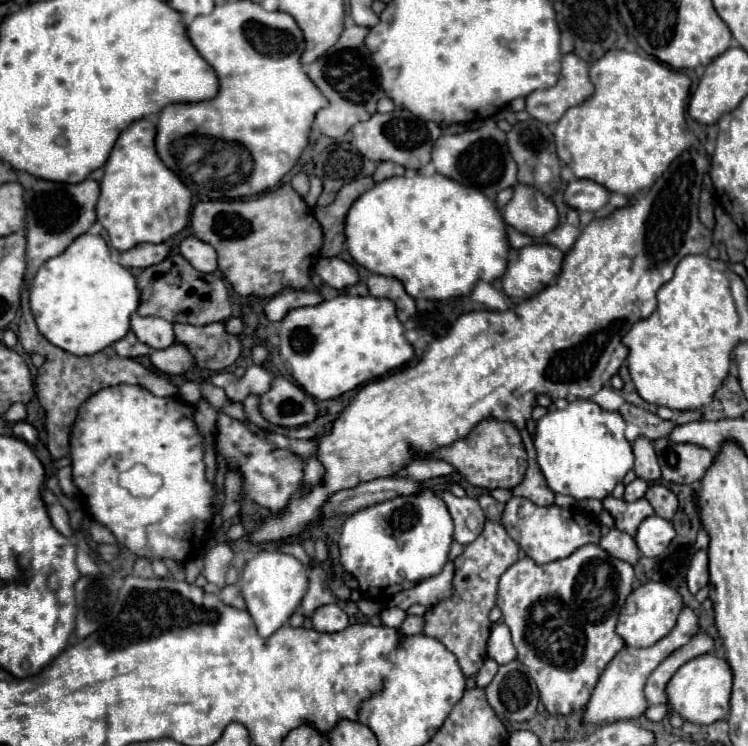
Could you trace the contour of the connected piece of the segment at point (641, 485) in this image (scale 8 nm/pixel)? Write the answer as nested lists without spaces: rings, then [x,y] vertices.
[[[636,478],[634,482],[630,482],[630,484],[626,486],[622,500],[626,500],[626,502],[634,502],[634,500],[642,498],[642,496],[646,494],[646,490],[648,490],[648,482],[646,482],[646,480]]]

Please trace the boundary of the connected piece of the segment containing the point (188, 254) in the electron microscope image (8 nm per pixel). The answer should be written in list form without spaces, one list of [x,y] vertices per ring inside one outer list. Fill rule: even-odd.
[[[196,236],[184,238],[180,244],[180,254],[198,270],[204,274],[216,272],[216,250],[210,244],[204,244]]]

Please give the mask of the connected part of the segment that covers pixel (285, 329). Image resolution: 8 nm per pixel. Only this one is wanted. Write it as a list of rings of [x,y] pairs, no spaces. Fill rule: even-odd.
[[[340,294],[312,308],[294,308],[284,316],[280,322],[280,356],[292,366],[292,376],[310,396],[316,400],[330,400],[404,367],[413,359],[414,348],[404,338],[404,326],[396,318],[392,300]]]

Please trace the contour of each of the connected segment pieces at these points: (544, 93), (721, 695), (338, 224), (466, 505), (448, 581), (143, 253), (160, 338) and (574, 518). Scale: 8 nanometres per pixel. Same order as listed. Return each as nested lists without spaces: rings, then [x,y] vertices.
[[[566,54],[562,58],[558,84],[532,92],[526,98],[526,112],[544,124],[558,122],[568,108],[588,100],[592,92],[594,86],[588,78],[588,64],[576,54]]]
[[[706,652],[704,656],[698,656],[690,662],[686,662],[668,682],[668,700],[670,708],[680,712],[680,716],[688,722],[696,724],[714,724],[716,720],[722,720],[730,706],[730,692],[732,692],[732,670],[726,662],[726,658],[718,656],[716,652]]]
[[[364,176],[360,180],[354,180],[350,184],[346,184],[336,200],[324,208],[314,208],[314,216],[316,220],[322,224],[324,228],[324,246],[322,246],[322,258],[328,256],[338,256],[344,248],[346,236],[344,236],[344,220],[346,214],[350,210],[350,206],[354,204],[354,200],[358,196],[362,196],[366,190],[370,190],[374,186],[374,180],[370,176]]]
[[[442,492],[440,496],[446,502],[450,516],[454,520],[454,540],[464,546],[476,540],[476,536],[480,536],[484,522],[486,522],[486,516],[480,510],[478,500],[470,496],[458,498],[452,492]]]
[[[448,562],[438,576],[426,578],[420,584],[412,586],[410,590],[398,592],[392,598],[390,606],[402,608],[402,610],[408,610],[412,604],[434,606],[436,602],[440,602],[452,594],[452,578],[454,578],[454,564]]]
[[[138,244],[128,252],[118,254],[118,262],[126,268],[148,268],[162,262],[170,252],[168,244]]]
[[[138,314],[132,316],[132,332],[140,342],[148,344],[154,350],[164,350],[174,344],[172,324],[164,318],[142,318]]]
[[[512,496],[508,500],[502,516],[502,526],[536,564],[548,564],[554,560],[568,558],[580,546],[596,544],[600,540],[600,524],[588,514],[582,516],[580,512],[566,510],[556,504],[536,506],[534,502],[520,496]]]

